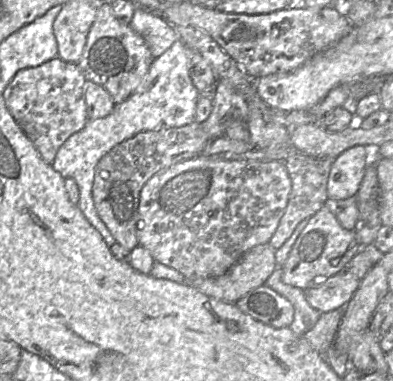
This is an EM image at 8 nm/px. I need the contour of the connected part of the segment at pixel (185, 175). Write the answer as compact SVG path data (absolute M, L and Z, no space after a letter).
M200 153L195 157L180 161L166 169L158 171L143 186L140 192L138 206L138 245L147 249L155 261L170 266L181 272L188 281L196 280L198 278L220 276L229 270L248 250L259 244L267 243L270 240L285 212L290 191L291 179L284 161L226 160L211 158Z

